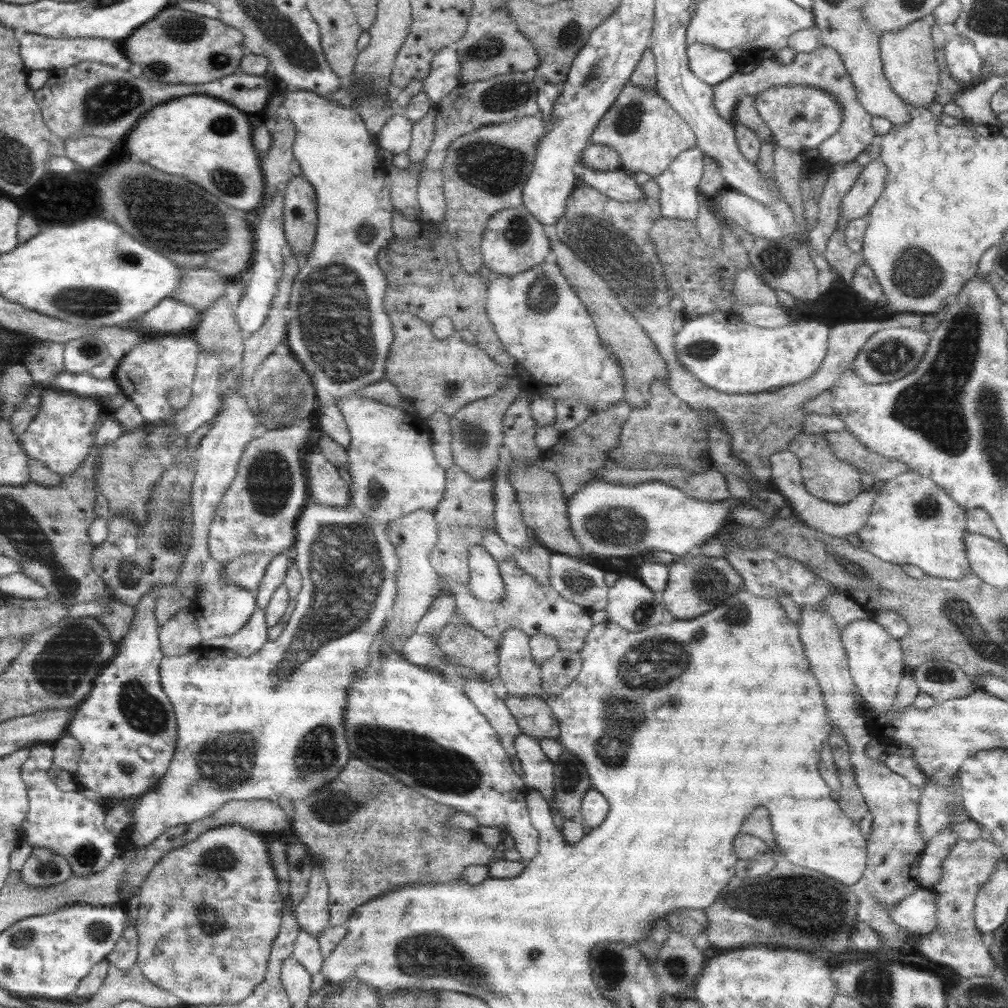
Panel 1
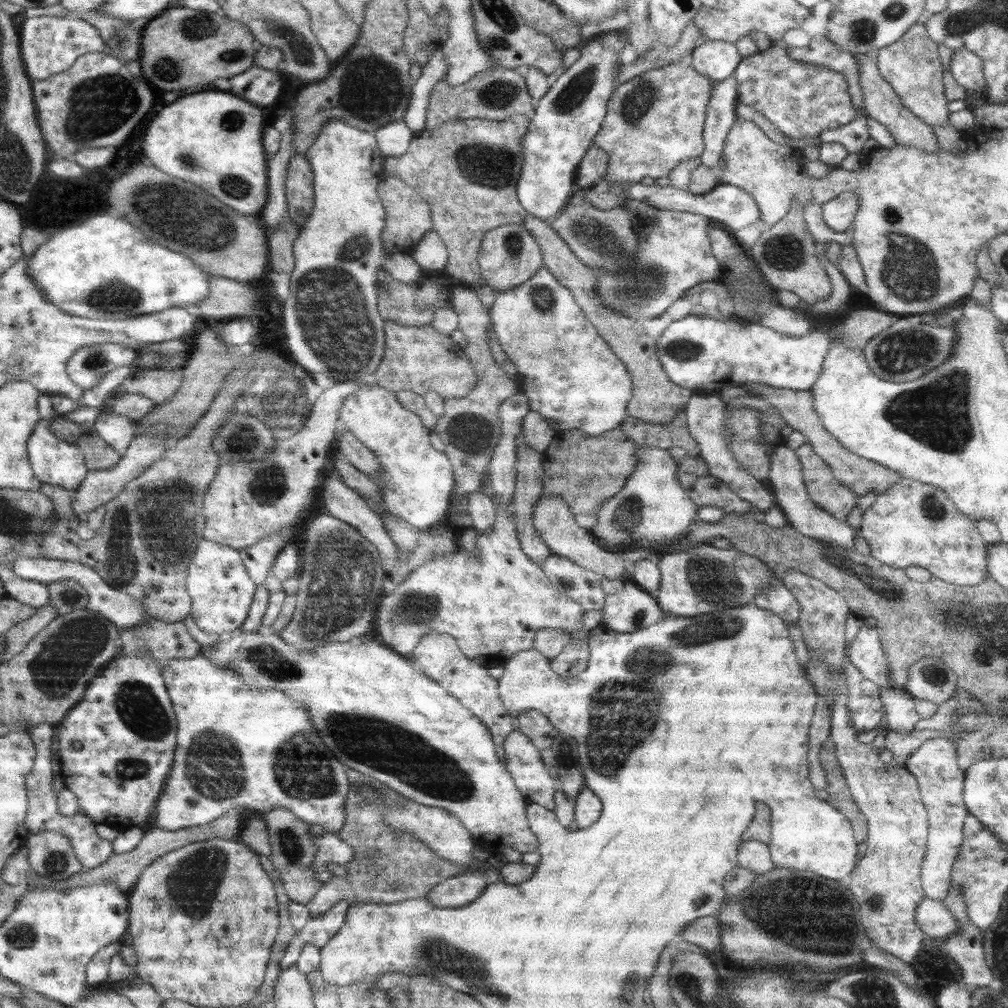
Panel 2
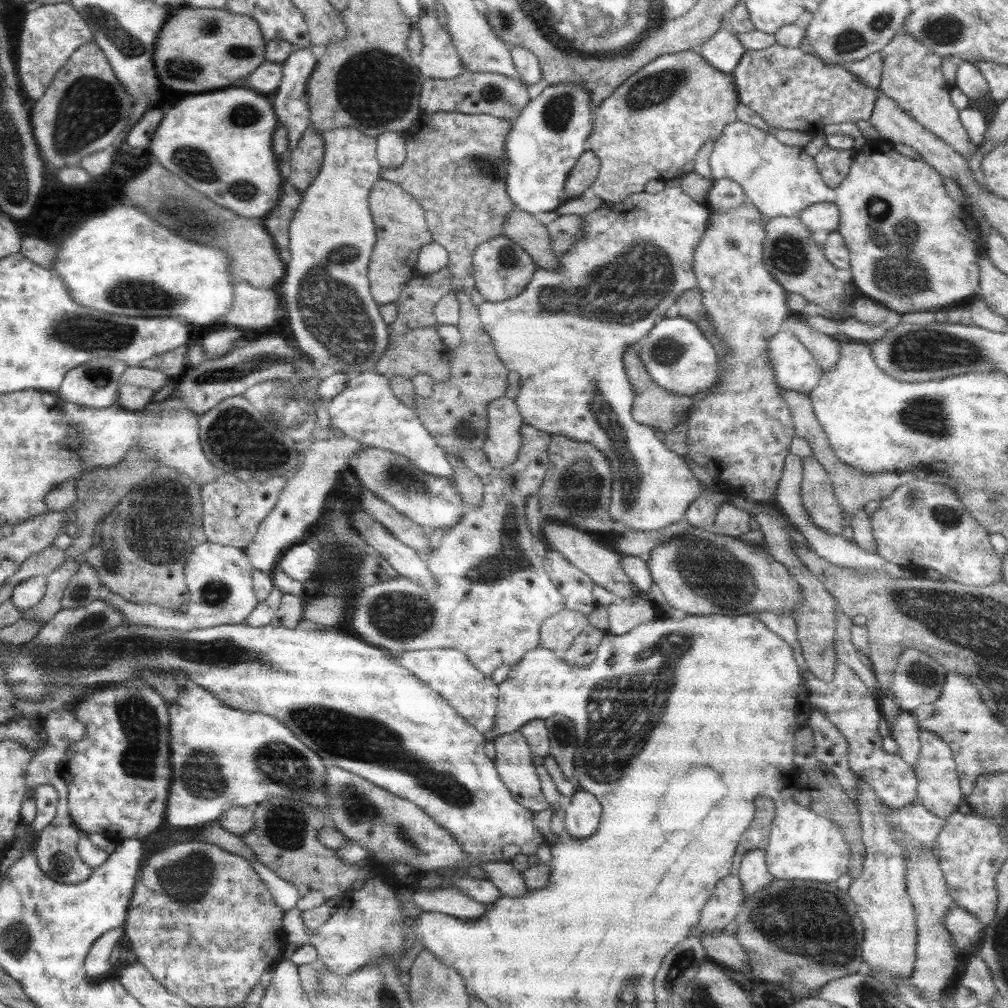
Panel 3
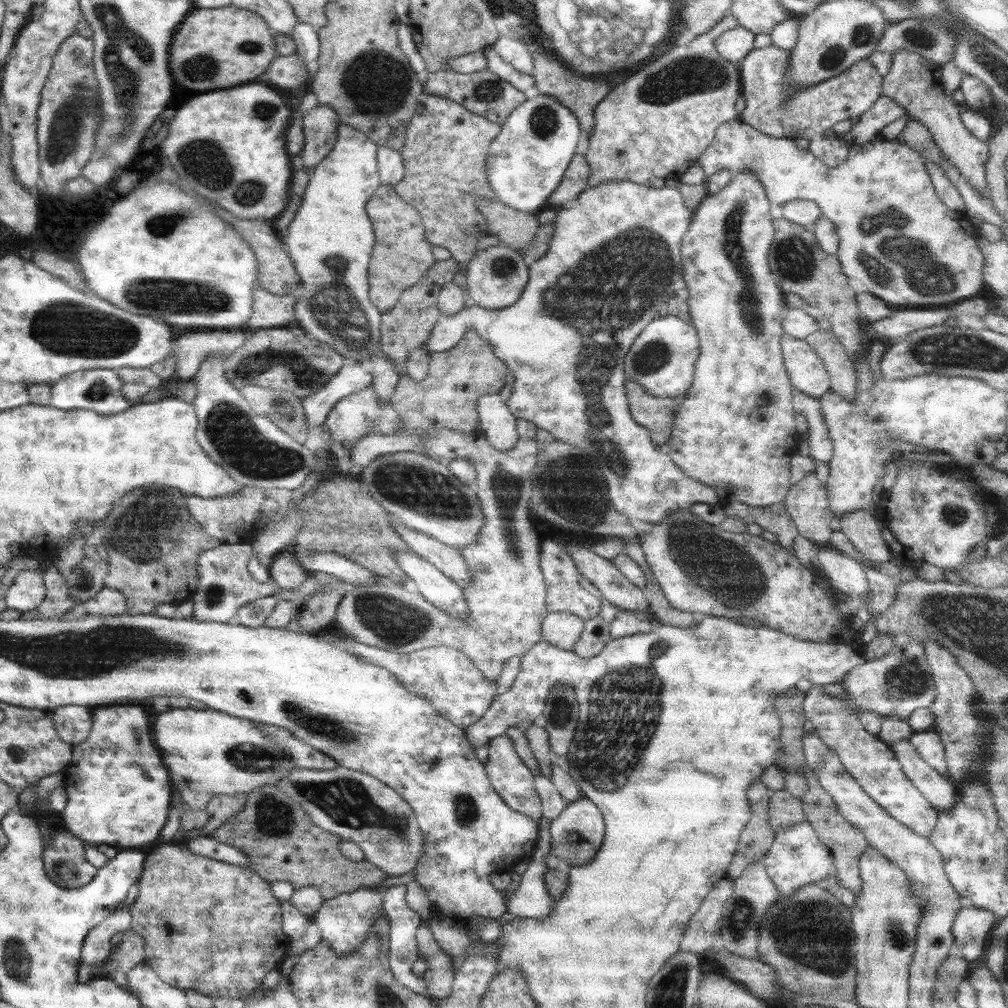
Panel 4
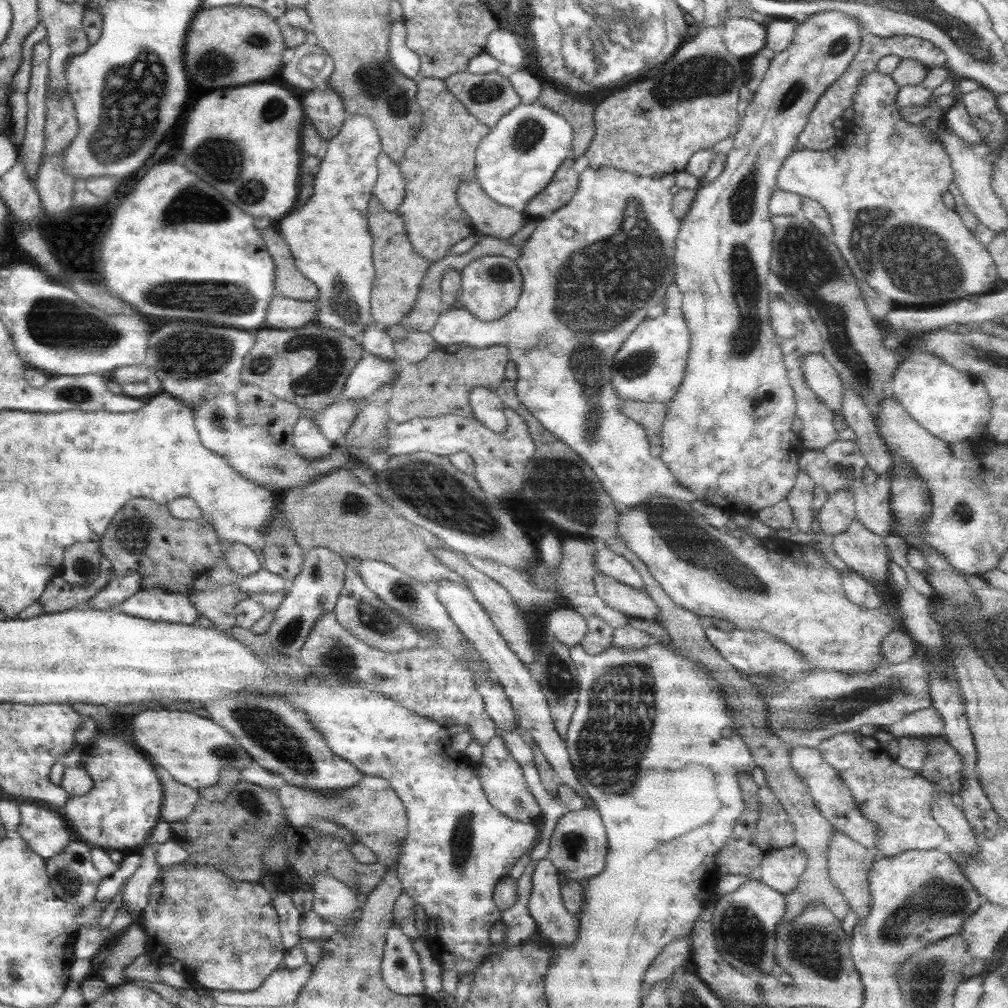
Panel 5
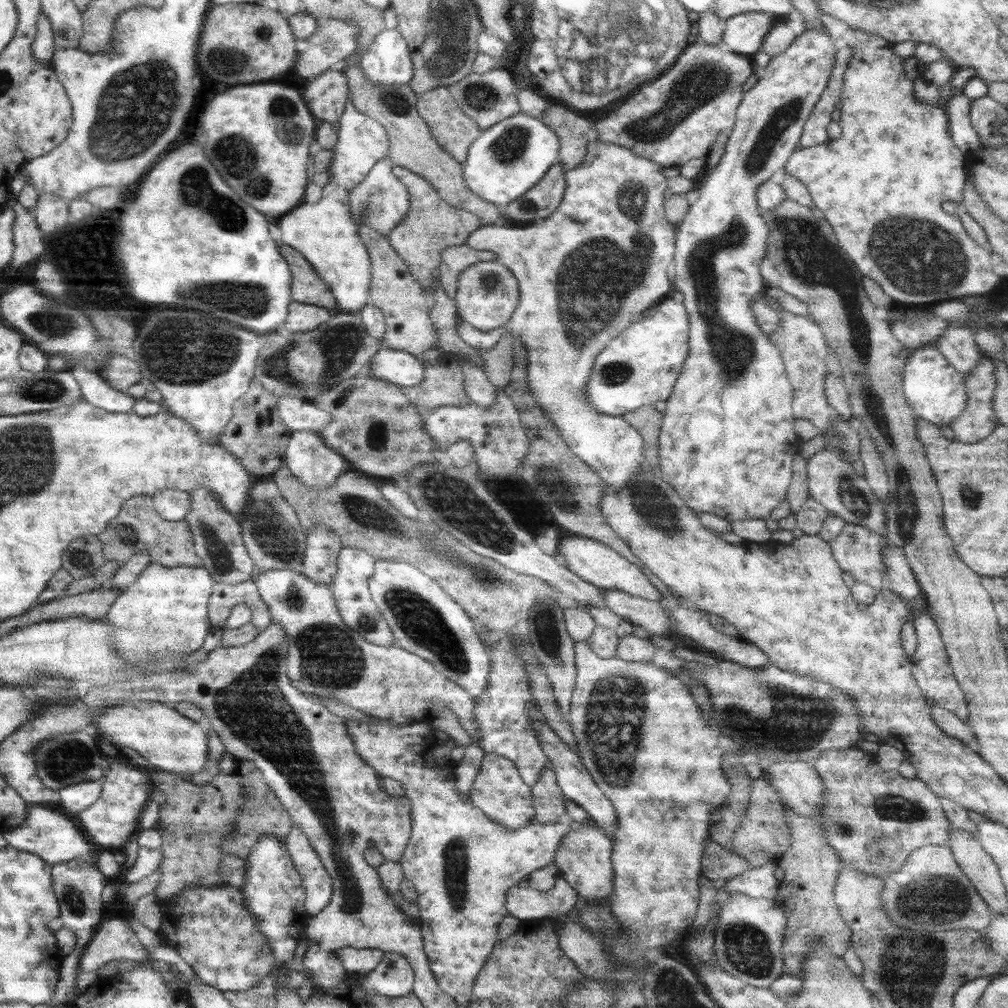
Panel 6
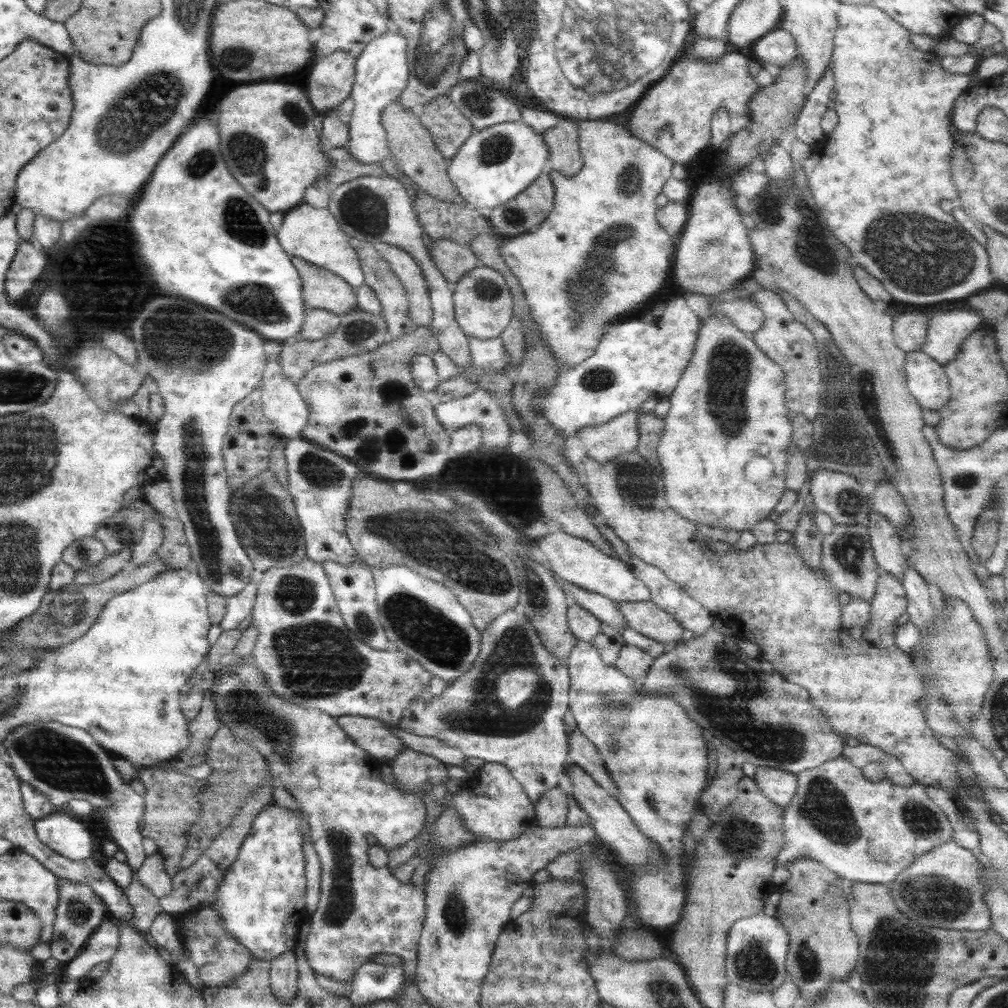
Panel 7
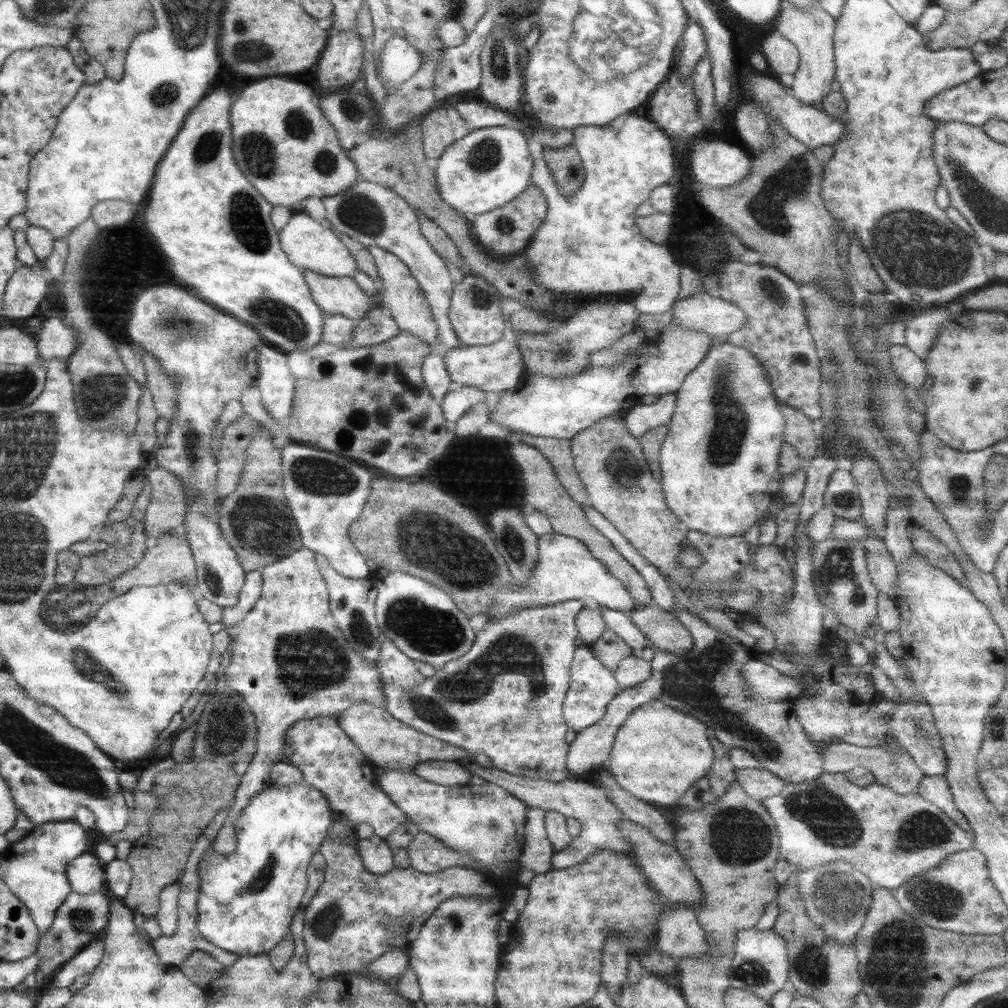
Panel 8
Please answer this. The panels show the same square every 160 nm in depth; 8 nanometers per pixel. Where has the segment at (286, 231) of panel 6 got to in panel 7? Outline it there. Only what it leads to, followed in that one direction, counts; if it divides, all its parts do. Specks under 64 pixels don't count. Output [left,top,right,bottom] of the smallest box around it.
[277,31,409,290]

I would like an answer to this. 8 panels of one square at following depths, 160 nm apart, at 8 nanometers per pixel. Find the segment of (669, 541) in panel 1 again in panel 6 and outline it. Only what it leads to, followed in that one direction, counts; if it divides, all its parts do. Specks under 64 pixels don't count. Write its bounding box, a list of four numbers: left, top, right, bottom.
[455,139,676,494]

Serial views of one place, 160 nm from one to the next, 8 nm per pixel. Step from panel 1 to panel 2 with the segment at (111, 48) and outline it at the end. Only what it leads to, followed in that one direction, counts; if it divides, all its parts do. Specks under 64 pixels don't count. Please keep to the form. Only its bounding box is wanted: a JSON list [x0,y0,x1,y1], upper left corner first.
[20,14,108,83]

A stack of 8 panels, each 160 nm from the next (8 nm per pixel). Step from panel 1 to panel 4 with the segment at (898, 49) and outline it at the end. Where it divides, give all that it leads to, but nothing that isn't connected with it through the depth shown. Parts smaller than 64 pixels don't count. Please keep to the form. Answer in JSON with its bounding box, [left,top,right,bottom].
[881,49,989,195]

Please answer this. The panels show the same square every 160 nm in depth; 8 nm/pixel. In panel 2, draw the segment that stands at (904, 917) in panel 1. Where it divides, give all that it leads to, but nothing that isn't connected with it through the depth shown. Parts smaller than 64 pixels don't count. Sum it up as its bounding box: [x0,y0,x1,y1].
[915,897,959,939]

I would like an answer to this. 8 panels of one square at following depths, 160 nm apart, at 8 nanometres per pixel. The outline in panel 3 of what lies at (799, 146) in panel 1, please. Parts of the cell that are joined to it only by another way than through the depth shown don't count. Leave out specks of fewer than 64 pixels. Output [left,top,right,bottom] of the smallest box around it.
[731,44,879,135]

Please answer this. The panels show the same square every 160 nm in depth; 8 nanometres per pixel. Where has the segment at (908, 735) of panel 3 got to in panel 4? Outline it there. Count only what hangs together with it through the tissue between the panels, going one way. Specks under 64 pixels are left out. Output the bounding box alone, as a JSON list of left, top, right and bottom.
[890,739,958,812]

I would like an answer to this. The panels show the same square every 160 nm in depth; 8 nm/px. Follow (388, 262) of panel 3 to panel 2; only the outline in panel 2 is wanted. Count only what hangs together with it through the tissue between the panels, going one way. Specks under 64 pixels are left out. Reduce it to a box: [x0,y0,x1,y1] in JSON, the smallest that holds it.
[377,176,433,255]

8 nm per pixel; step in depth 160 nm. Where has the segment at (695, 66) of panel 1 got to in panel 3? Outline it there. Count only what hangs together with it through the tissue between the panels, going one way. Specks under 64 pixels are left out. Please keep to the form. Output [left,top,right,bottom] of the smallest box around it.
[698,29,746,74]

